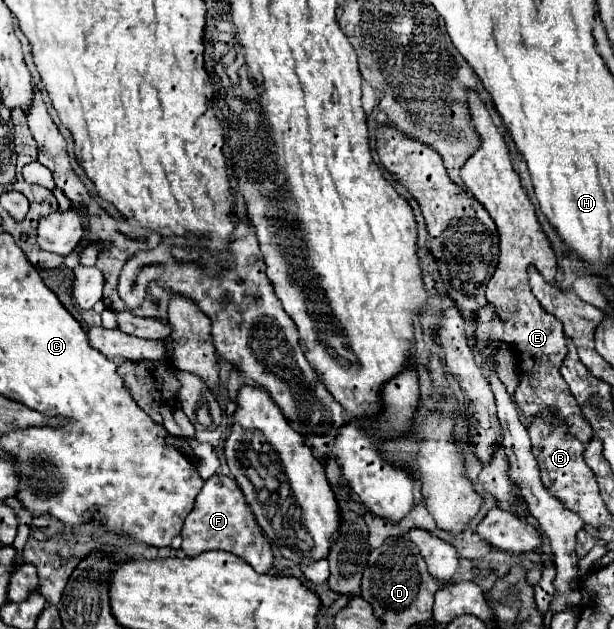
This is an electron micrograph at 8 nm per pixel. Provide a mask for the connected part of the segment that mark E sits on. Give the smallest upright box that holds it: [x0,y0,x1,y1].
[462,88,592,444]

